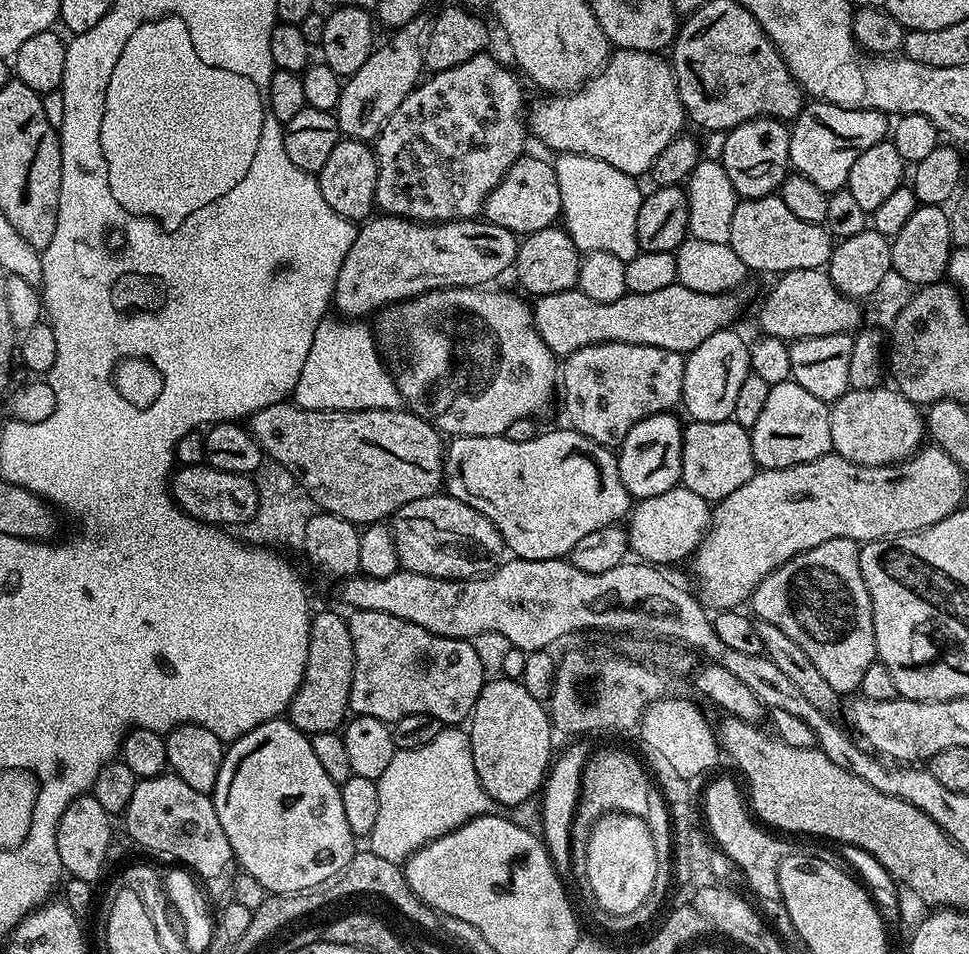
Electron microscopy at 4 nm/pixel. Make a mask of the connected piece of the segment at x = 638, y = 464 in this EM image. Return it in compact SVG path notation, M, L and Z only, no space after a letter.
M656 412L630 426L630 434L626 434L624 441L618 445L616 461L622 474L622 486L626 486L633 501L654 498L654 494L666 494L666 490L680 484L683 437L682 420L672 412Z

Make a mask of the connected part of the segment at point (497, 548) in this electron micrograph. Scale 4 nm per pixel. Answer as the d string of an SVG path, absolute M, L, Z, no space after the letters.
M447 494L406 502L406 506L392 513L390 527L396 539L401 569L414 574L426 574L443 580L471 580L473 576L483 576L499 568L506 552L503 538L485 516L478 514L478 510L466 506L466 502L458 502L458 498Z

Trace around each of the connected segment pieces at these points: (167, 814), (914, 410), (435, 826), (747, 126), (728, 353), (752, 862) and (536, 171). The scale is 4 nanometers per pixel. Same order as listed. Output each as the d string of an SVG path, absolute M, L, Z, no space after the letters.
M171 774L137 779L134 795L122 813L128 836L140 848L169 856L172 862L183 866L202 881L203 891L209 901L224 902L231 897L232 883L238 871L236 855L218 822L211 795L193 790L182 778Z
M892 386L843 392L831 405L828 417L832 452L862 466L897 464L915 456L926 440L921 409Z
M460 726L441 727L438 738L426 742L426 746L396 751L376 785L378 818L370 837L370 851L395 864L407 861L419 848L466 822L489 815L494 808L490 794L486 794L478 778L478 770L474 770L470 738Z
M759 116L757 120L742 122L723 137L724 149L718 154L737 197L753 200L759 196L771 196L789 175L790 138L789 125L774 116Z
M725 330L718 334L710 334L710 338L702 342L702 346L687 353L682 378L682 408L689 412L692 420L722 422L732 419L742 382L746 382L750 375L749 347L749 341L744 341L736 330Z
M708 780L702 793L702 816L716 848L721 850L736 868L740 867L740 872L755 897L760 900L779 899L778 870L786 855L786 849L779 840L779 835L765 830L759 823L752 824L753 817L750 815L749 805L745 797L744 800L740 797L739 786L732 780Z
M525 154L498 182L496 189L488 195L482 209L483 219L494 226L502 226L523 238L538 230L553 227L561 219L562 194L558 190L556 169L551 163Z

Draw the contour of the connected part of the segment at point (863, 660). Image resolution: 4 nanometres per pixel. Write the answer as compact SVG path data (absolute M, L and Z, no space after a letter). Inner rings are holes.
M850 538L822 542L787 560L752 591L751 611L778 626L818 666L822 678L841 694L855 693L862 674L877 663L870 594L860 569L861 545Z

